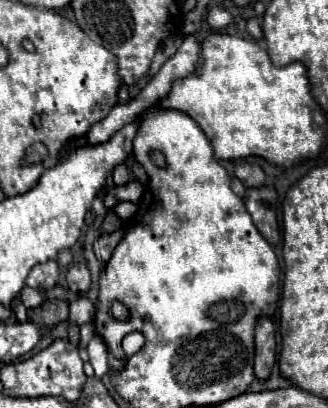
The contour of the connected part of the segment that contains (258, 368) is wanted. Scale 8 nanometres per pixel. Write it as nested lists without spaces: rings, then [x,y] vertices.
[[[261,316],[255,328],[255,376],[269,378],[275,364],[275,324],[271,318]]]

